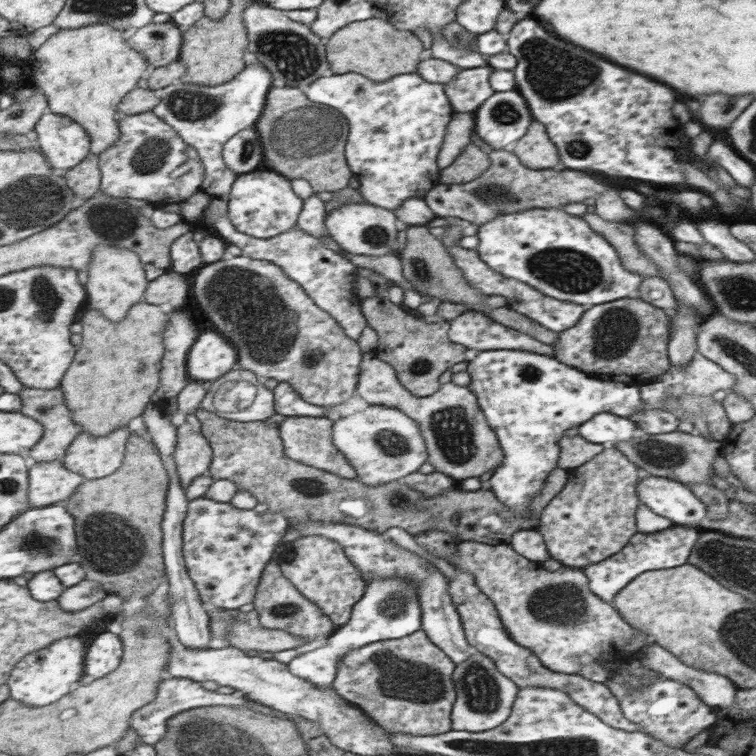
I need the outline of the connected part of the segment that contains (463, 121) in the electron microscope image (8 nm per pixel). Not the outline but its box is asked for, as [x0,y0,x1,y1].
[438,112,475,168]

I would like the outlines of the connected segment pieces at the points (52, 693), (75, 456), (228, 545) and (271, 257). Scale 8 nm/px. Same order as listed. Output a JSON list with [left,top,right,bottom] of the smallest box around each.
[[8,638,88,706],[63,427,133,480],[184,498,290,609],[238,228,367,341]]

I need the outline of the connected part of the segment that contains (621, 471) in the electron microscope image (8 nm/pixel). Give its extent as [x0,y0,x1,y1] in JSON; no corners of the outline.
[537,445,641,569]

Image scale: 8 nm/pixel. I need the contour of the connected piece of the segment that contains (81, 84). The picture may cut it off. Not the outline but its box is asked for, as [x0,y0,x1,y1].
[33,24,152,155]

